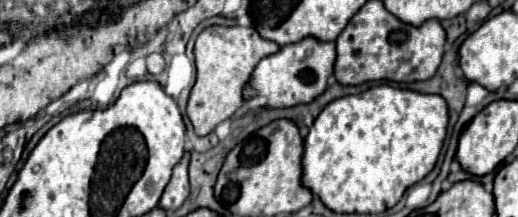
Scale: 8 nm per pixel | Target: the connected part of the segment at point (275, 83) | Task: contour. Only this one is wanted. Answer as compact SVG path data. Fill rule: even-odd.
M303 38L301 42L283 46L277 54L263 58L251 80L243 88L243 100L265 96L265 108L291 108L297 104L311 104L319 94L325 92L327 80L333 74L335 64L335 42L321 42L317 38Z

